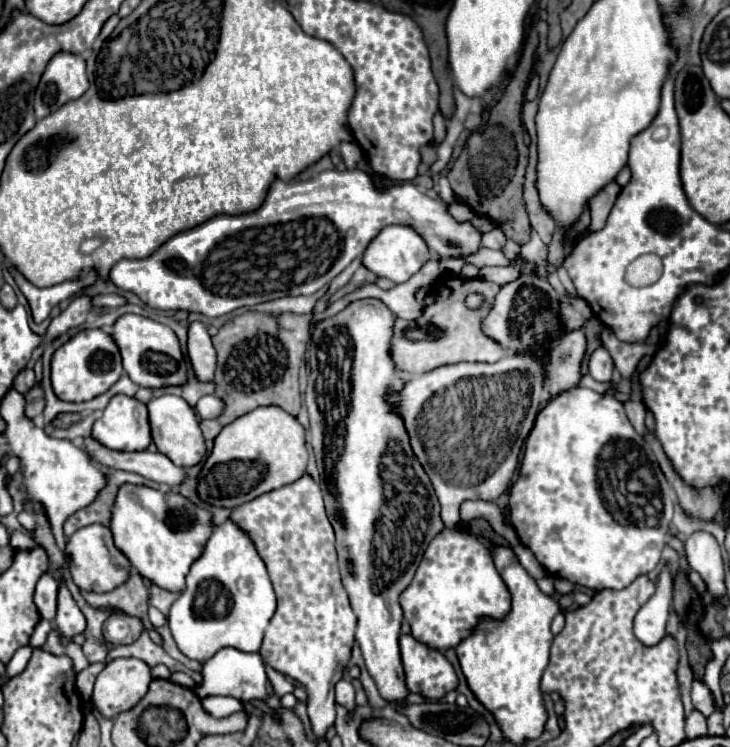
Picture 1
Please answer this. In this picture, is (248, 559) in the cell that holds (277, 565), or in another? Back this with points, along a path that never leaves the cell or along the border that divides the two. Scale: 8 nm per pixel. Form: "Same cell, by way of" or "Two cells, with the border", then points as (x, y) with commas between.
Two cells, with the border (231, 516), (251, 536), (260, 557), (262, 557), (266, 564), (268, 575), (277, 597), (277, 609), (272, 619), (270, 619)

